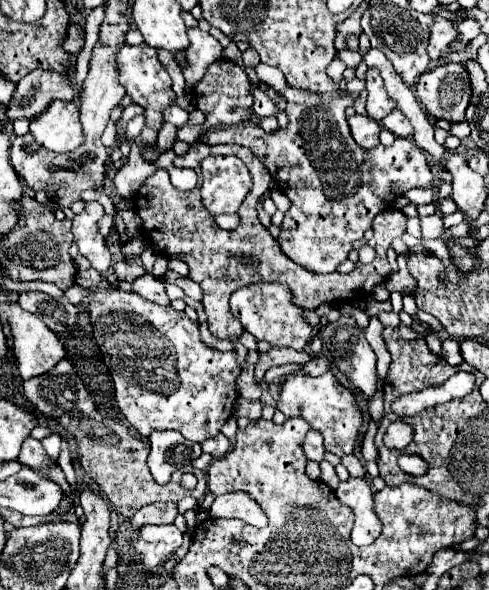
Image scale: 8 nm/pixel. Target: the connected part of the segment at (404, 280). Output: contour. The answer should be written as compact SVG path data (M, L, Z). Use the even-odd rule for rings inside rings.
M422 244L409 248L409 250L403 255L397 255L397 263L399 271L391 273L386 280L386 288L390 293L392 292L404 292L407 288L410 288L413 293L417 290L417 282L410 274L407 268L408 258L415 253L425 253L430 251L425 248Z

